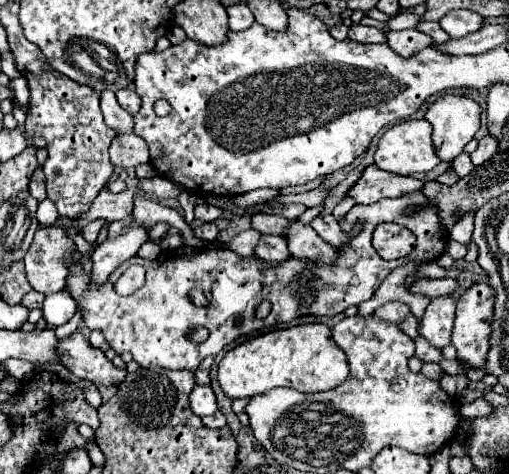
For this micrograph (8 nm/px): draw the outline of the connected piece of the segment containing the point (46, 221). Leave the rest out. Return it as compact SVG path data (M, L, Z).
M43 199L39 203L39 209L37 209L37 221L41 227L53 227L59 219L59 213L57 213L57 207L53 201L49 199Z

